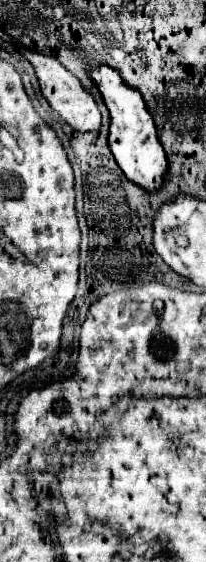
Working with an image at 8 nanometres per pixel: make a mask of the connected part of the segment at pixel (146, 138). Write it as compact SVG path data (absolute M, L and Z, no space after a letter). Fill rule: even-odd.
M99 65L99 67L91 69L89 75L97 83L99 91L103 93L105 105L109 107L109 113L111 113L109 147L113 151L113 157L115 157L117 165L121 167L121 171L125 173L125 177L129 181L141 185L145 191L159 191L165 183L169 163L167 163L167 155L161 147L161 141L157 137L153 117L147 111L141 93L135 91L135 89L129 89L123 83L121 75L117 75L117 71L113 71L107 65Z

